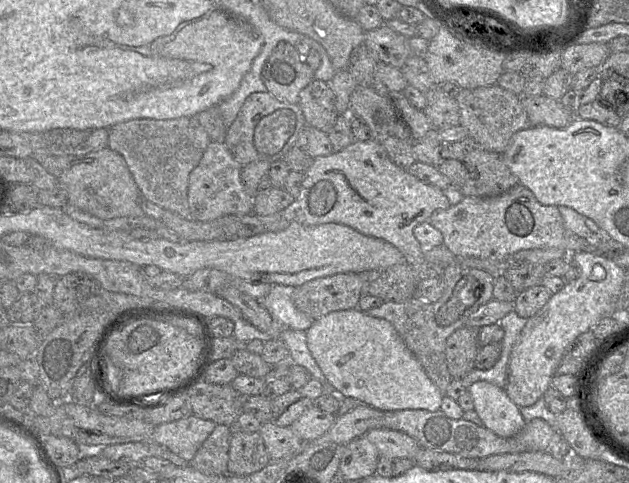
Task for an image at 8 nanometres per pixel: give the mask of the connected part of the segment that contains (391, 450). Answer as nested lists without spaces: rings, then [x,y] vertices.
[[[371,429],[364,435],[373,443],[381,457],[389,459],[410,458],[420,449],[414,438],[404,432],[391,429]]]

